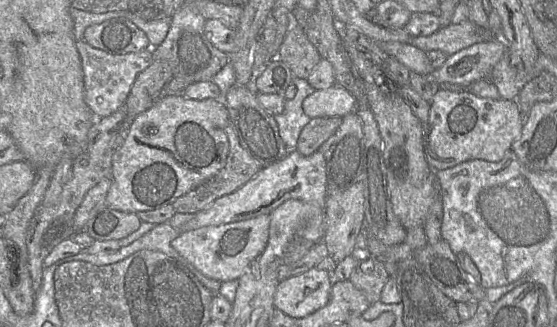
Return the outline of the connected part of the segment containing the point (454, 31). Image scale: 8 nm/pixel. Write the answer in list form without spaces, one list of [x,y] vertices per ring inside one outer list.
[[[468,19],[442,26],[429,36],[413,37],[408,44],[425,52],[439,50],[451,56],[475,43],[488,40],[492,35],[499,36],[500,33],[479,27]]]

